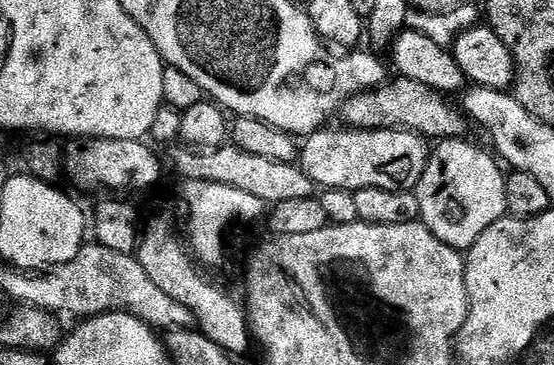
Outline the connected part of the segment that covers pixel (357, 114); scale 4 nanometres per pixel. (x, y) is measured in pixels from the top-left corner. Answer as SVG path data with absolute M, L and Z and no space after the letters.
M401 77L394 78L393 83L391 81L385 82L383 85L370 90L370 91L357 91L355 95L349 96L348 99L345 99L343 103L340 104L338 108L338 116L340 115L340 119L345 128L348 129L359 129L361 131L377 131L378 129L394 129L395 131L414 131L417 135L424 136L425 140L428 141L443 141L446 139L464 139L467 136L468 127L470 128L469 120L466 118L463 110L459 106L456 107L452 103L447 103L449 101L443 94L440 94L437 91L432 91L431 88L426 85L419 84L418 81L412 81Z

